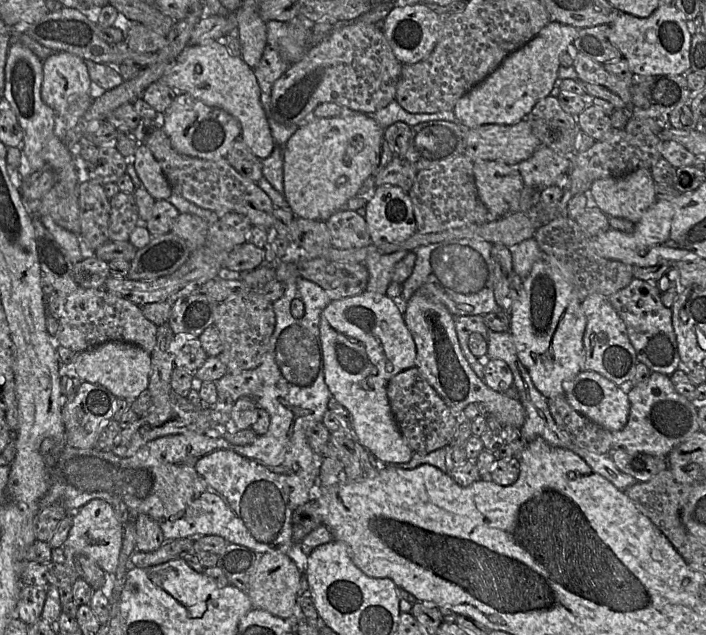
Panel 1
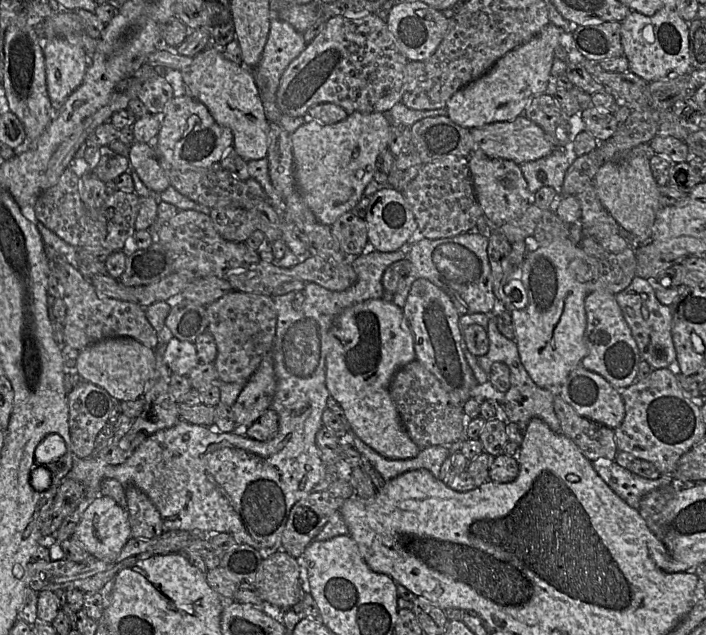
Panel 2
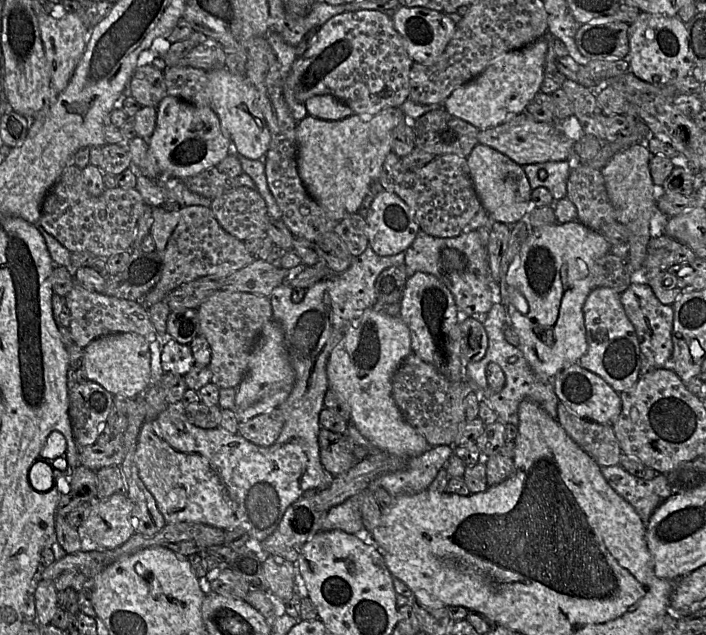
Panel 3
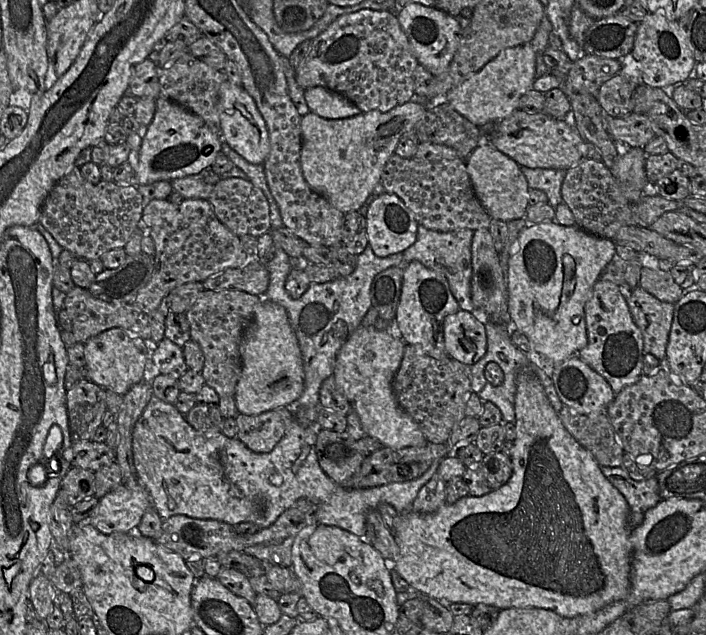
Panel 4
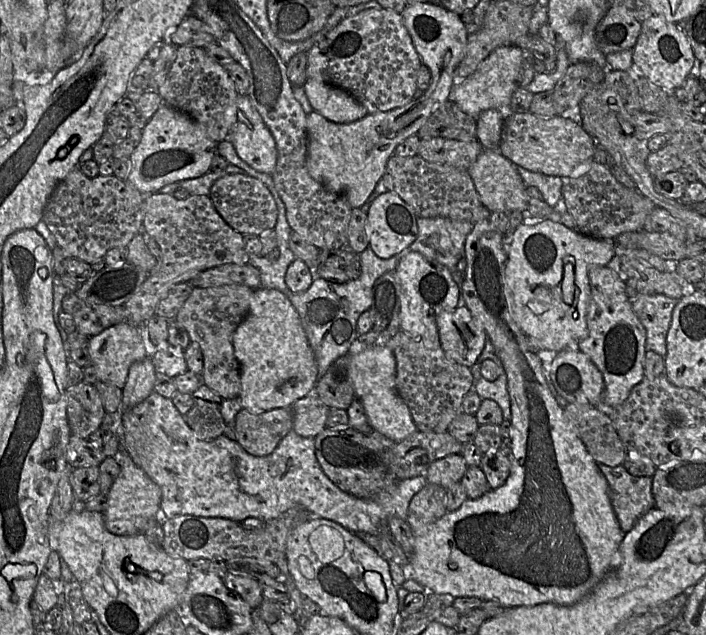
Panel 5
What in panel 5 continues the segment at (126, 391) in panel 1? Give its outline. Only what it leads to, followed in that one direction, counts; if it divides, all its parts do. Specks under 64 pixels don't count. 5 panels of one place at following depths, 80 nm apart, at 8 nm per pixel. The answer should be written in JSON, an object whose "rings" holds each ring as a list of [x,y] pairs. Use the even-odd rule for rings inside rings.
{"rings":[[[128,322],[104,329],[89,338],[88,350],[99,381],[123,389],[130,366],[147,354],[140,334],[140,326]]]}

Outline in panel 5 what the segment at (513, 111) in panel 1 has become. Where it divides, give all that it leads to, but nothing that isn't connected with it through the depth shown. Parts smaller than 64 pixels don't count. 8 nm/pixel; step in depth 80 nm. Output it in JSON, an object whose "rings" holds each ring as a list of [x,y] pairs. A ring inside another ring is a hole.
{"rings":[[[511,45],[496,48],[480,63],[472,75],[464,80],[458,80],[454,84],[449,100],[455,102],[463,112],[475,119],[481,112],[489,109],[510,112],[509,105],[513,93],[519,87],[523,61],[523,50],[517,46]]]}

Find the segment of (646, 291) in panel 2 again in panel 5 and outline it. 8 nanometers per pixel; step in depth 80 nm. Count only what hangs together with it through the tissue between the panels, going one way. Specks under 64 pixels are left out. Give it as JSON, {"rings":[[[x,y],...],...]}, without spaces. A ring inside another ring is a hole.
{"rings":[[[638,294],[630,301],[633,311],[646,330],[646,351],[654,351],[665,358],[672,313],[679,300],[662,294]]]}

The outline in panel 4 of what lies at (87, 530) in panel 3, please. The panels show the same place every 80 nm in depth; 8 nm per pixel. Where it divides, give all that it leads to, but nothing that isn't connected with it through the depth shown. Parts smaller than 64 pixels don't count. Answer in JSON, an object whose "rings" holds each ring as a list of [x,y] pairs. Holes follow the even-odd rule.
{"rings":[[[121,484],[100,498],[89,519],[79,524],[89,523],[105,535],[135,532],[150,506],[151,496],[145,488],[130,489]]]}

